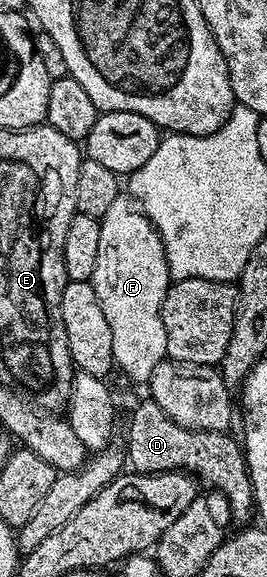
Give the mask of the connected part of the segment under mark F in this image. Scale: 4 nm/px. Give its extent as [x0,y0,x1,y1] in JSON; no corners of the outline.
[92,197,172,384]

